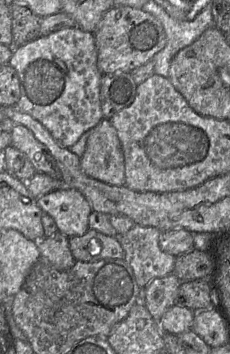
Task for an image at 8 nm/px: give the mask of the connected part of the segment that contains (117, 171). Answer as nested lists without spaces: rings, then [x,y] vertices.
[[[103,118],[90,130],[80,166],[90,178],[113,186],[125,185],[121,144],[116,129],[108,119]]]

